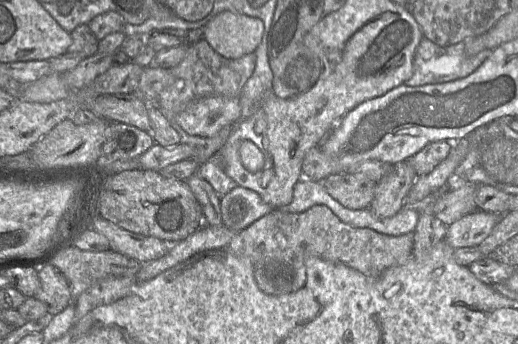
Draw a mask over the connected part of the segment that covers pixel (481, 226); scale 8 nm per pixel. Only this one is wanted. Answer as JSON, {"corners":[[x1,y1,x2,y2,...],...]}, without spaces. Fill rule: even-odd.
{"corners":[[476,210,447,226,444,240,453,249,477,247,490,235,502,215]]}

